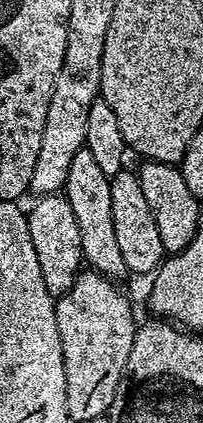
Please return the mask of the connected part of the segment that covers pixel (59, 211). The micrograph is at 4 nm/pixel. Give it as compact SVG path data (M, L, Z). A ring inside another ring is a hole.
M43 195L27 213L29 239L33 239L33 251L37 251L37 263L41 263L41 279L45 279L45 291L58 299L73 287L84 264L81 251L81 235L77 232L77 219L66 196Z

